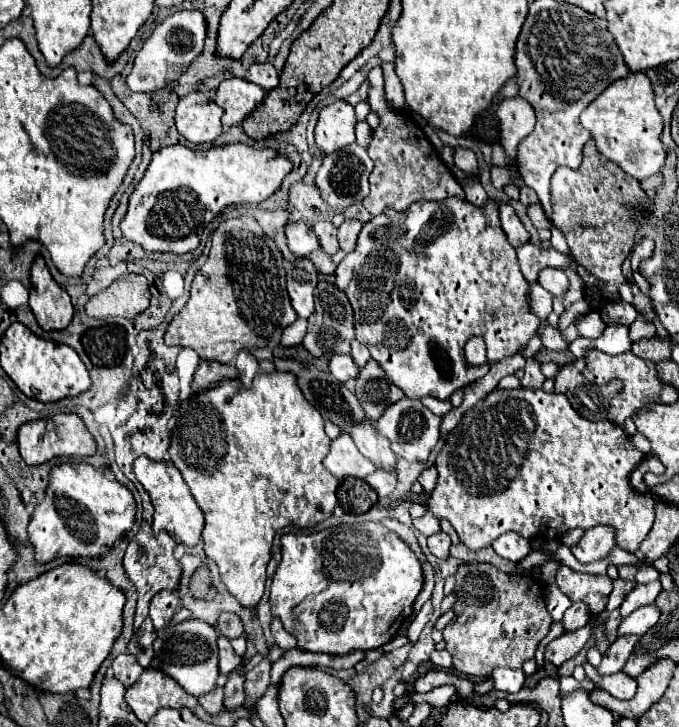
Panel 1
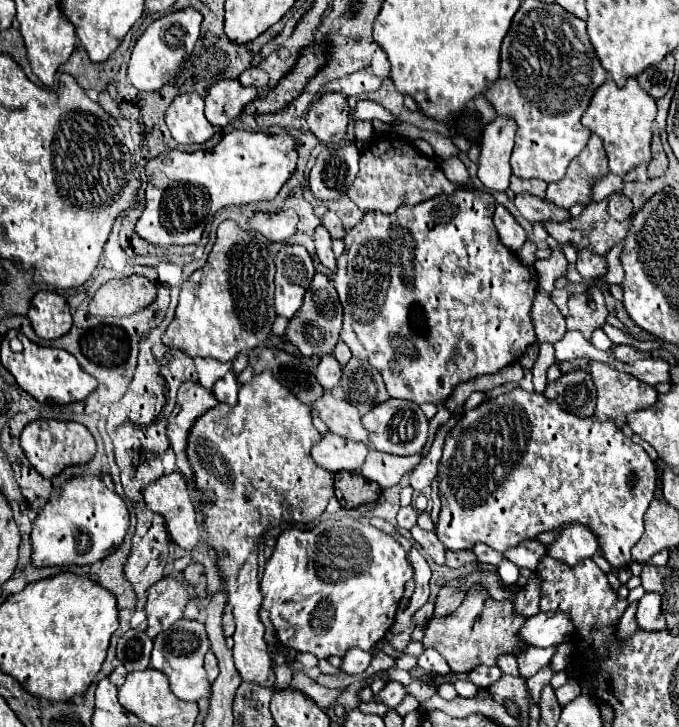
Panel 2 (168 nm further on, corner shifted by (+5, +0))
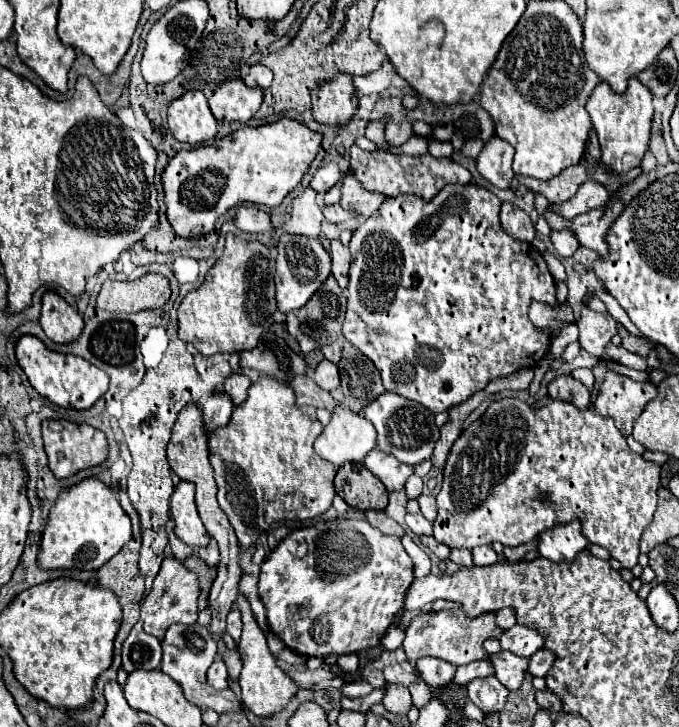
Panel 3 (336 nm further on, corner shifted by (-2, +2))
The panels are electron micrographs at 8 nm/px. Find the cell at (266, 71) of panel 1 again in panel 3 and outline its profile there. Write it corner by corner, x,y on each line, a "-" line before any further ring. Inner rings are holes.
253,64
251,66
251,70
249,70
249,74
243,78
243,82
247,84
247,86
259,86
259,88
269,88
271,86
271,80
273,80
273,74
271,74
271,70
267,70
263,64

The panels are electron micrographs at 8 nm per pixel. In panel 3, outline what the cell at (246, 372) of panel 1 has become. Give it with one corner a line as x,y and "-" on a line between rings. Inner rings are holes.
223,392
223,394
211,394
209,396
211,402
203,404
203,430
209,436
213,430
227,426
229,416
233,412
233,404
231,398

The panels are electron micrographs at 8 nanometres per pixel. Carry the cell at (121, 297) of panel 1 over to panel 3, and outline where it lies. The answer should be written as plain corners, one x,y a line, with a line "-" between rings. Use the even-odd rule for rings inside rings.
145,274
135,282
105,282
97,294
97,306
109,312
139,312
161,308
171,296
169,280
161,274

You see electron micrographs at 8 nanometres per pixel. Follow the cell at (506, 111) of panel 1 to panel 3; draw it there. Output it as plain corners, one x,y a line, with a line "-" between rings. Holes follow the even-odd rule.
493,136
489,142
485,142
481,154
477,156
477,172
495,188
507,190
513,180
511,158
511,144
503,142
499,136

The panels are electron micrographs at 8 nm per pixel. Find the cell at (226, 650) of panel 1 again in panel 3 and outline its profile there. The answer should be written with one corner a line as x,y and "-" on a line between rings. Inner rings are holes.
217,658
217,660
211,664
211,668
207,670
207,682
209,682
209,686
215,688
215,690
225,690
225,688
227,688
227,678
229,678
227,666
225,666
223,660

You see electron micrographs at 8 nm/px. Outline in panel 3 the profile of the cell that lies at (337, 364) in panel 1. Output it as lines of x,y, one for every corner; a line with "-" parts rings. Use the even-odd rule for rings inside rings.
323,360
315,368
315,372
313,372
313,380
315,380
315,384
319,388
323,388
327,392
333,390
333,388
339,388
339,370
337,370
337,364

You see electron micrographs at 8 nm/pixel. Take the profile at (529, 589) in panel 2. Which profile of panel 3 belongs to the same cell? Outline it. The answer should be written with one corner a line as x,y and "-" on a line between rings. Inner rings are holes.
511,608
499,610
499,612
495,614
495,618
497,618
497,624
499,624
501,630
507,630
507,628
511,628
511,626
515,624
515,614
511,614

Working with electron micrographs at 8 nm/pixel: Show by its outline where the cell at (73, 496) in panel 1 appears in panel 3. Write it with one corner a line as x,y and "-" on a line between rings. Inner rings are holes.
97,478
63,488
49,512
37,562
41,568
65,570
99,570
107,564
131,538
131,520
119,506
113,488

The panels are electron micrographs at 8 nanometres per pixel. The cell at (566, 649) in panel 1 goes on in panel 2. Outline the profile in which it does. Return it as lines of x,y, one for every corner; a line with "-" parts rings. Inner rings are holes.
530,646
528,650
524,650
516,660
518,660
518,668
520,668
520,676
522,678
530,678
534,676
540,668
548,666
552,656
554,656
556,648
536,648
536,646

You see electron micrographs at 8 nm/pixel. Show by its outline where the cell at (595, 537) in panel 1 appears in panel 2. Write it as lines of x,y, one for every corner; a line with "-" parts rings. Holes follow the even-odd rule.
572,524
560,532
560,536
550,544
548,554
568,566
576,566
580,560
592,558
598,544
592,532
580,524

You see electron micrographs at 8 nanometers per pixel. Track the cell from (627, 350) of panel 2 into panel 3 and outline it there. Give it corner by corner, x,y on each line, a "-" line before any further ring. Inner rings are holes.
609,342
609,344
605,346
605,354
607,354
613,362
617,362
617,364
629,366
629,368
633,368
633,370
647,370
647,360
641,358
641,356
637,356
637,354
627,352
623,346
615,346
615,344

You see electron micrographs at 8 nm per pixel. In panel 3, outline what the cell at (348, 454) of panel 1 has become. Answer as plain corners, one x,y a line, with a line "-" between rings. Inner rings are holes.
337,406
313,448
321,458
339,468
343,462
363,462
375,448
375,438
375,428
363,414

